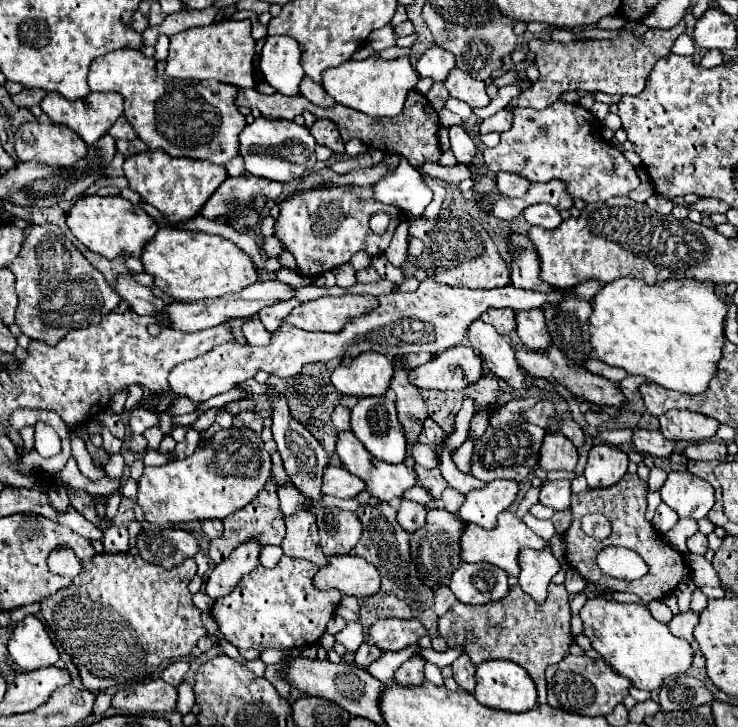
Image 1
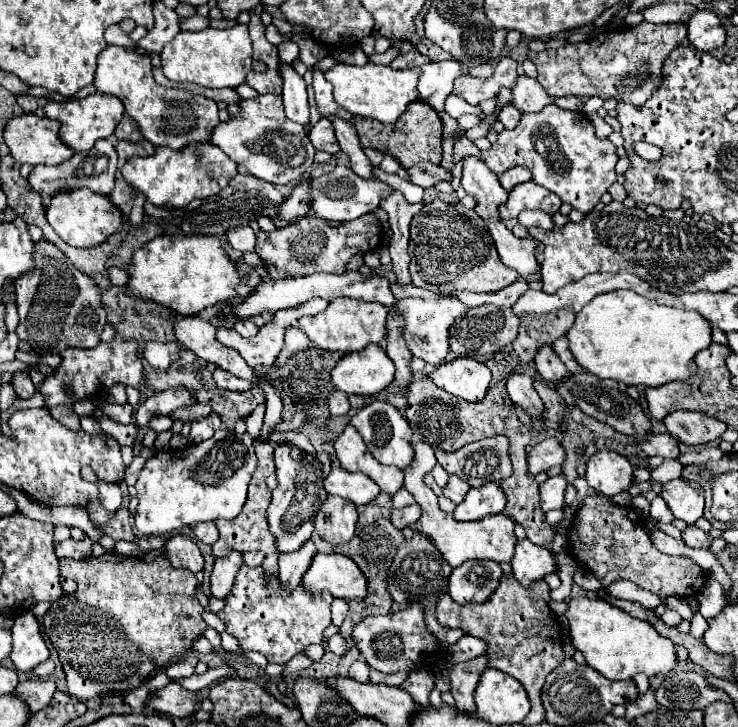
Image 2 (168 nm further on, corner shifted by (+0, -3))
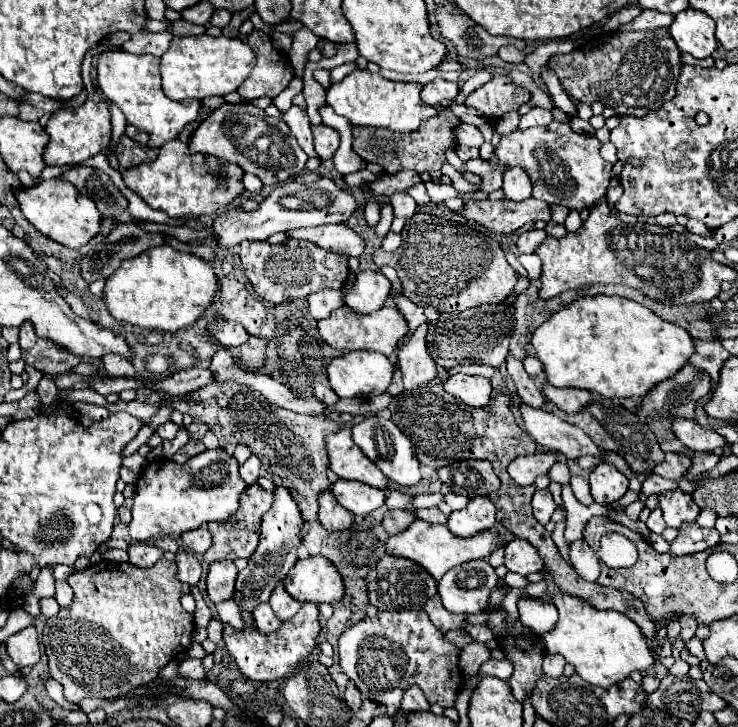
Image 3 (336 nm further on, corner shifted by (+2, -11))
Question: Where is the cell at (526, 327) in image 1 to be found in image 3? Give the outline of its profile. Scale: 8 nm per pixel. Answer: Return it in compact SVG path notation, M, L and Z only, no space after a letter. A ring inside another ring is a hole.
M544 382L542 394L564 412L578 412L582 406L590 404L590 392L580 388L556 388L550 382Z

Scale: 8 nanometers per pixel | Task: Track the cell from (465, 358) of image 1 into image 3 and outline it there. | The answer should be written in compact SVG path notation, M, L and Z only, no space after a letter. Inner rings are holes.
M454 374L448 380L444 380L444 390L474 408L482 408L490 402L492 386L484 376Z

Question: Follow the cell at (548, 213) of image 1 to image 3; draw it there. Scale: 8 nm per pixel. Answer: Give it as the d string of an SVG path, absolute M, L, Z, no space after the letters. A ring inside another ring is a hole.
M529 230L522 233L517 241L518 250L521 254L530 254L535 252L535 249L547 237L544 230Z

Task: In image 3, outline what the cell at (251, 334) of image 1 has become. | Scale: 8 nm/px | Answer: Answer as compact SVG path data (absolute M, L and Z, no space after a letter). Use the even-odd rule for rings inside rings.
M218 320L218 324L214 324L210 328L210 332L214 334L214 338L224 346L224 348L232 348L232 346L240 346L244 342L248 342L248 332L240 326L240 324L230 324L224 320Z

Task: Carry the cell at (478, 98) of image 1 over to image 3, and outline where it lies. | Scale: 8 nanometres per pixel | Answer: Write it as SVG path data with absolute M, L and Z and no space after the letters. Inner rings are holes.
M504 74L494 76L484 86L476 88L466 100L466 106L480 110L488 120L498 120L508 110L518 110L524 102L530 100L530 92L514 86L512 80Z

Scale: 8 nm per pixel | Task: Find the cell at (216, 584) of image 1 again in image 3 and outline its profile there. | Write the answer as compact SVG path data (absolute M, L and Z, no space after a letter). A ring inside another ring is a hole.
M214 562L208 568L208 596L214 604L230 600L234 596L234 582L236 582L236 566L234 562Z

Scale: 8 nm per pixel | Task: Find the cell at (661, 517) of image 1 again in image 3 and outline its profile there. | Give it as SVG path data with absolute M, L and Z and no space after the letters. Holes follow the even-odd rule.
M654 508L654 510L652 510L652 514L650 514L648 520L646 520L646 526L648 526L650 532L654 532L654 534L662 534L662 532L664 532L666 522L664 522L664 518L662 518L662 510L660 510L660 508Z

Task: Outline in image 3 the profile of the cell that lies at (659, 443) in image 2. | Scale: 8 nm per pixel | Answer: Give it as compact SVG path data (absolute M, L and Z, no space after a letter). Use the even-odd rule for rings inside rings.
M666 454L664 462L654 466L654 474L670 480L680 480L682 474L690 468L690 458L684 454Z

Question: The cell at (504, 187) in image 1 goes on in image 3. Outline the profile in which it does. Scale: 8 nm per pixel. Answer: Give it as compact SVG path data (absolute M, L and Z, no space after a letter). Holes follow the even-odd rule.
M510 168L506 174L504 174L504 184L502 184L502 190L504 190L504 196L508 200L526 200L530 198L532 194L532 184L530 184L530 178L528 174L522 170L522 168Z

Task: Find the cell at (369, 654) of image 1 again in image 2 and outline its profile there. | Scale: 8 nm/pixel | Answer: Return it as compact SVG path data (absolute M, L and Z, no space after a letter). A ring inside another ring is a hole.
M360 658L360 660L356 660L352 666L350 666L350 674L348 674L348 678L352 678L352 680L356 680L356 682L366 682L368 680L368 664Z

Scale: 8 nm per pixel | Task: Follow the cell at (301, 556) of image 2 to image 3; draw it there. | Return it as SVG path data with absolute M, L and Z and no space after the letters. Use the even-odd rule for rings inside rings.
M278 582L276 588L274 588L274 592L272 592L272 596L270 596L270 606L276 612L276 616L280 616L280 620L288 620L290 616L294 616L298 612L300 602L294 600L286 592L286 588L284 588L282 582Z

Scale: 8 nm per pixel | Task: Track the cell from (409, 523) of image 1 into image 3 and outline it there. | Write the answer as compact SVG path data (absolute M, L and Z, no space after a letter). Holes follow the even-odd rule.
M388 510L386 516L384 516L384 520L382 520L382 526L392 536L392 534L404 532L414 522L414 518L416 516L410 510Z

